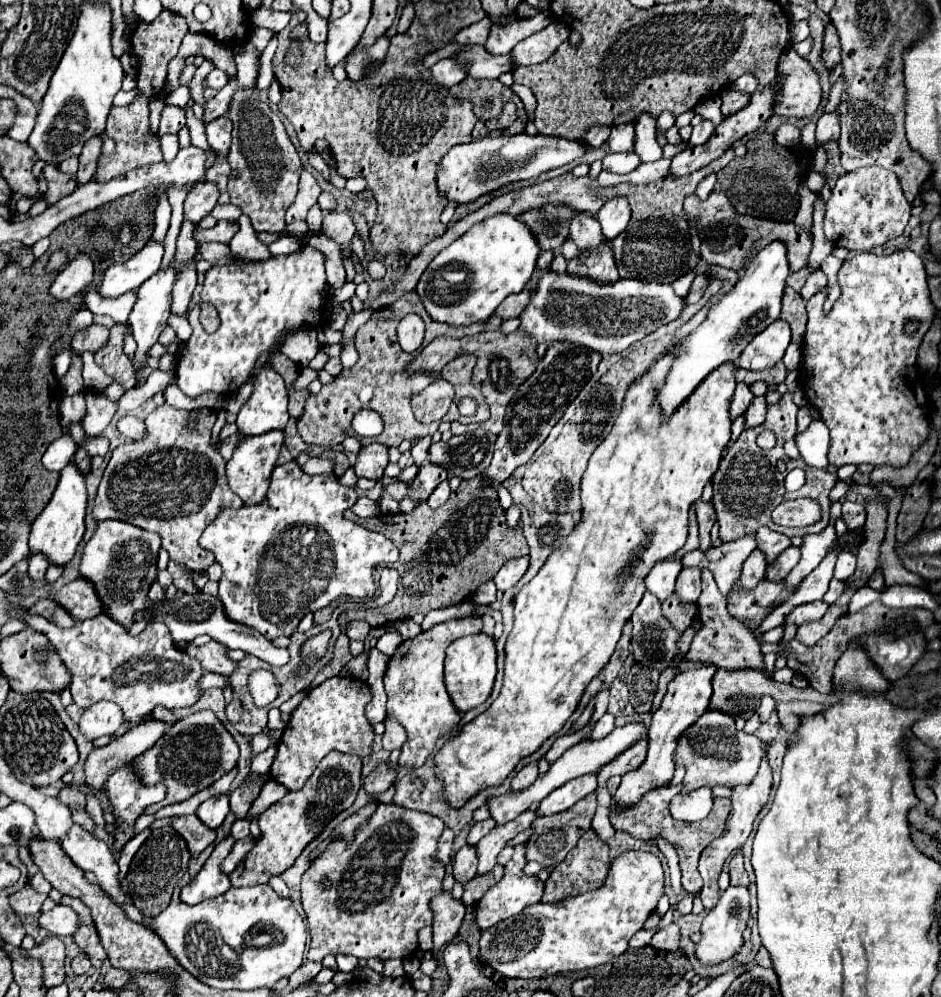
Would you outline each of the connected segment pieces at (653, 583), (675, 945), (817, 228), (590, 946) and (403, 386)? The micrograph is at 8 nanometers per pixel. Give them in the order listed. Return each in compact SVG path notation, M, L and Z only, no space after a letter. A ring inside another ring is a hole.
M667 558L663 562L659 562L645 578L645 586L651 594L655 594L661 602L667 600L673 594L675 588L675 580L681 572L681 564L679 558Z
M675 922L661 928L651 938L651 946L659 948L659 950L673 950L675 952L675 950L679 950L679 942L681 942L681 930L679 930L679 926Z
M817 194L817 200L815 200L815 210L813 210L813 252L809 256L809 268L817 270L821 266L821 262L831 254L833 250L833 244L825 240L823 236L823 214L825 214L825 202L821 198L821 194Z
M625 850L613 858L601 888L567 896L557 904L533 904L519 916L481 932L481 960L507 978L541 980L607 964L627 950L629 938L643 928L663 894L661 860L651 852Z
M407 292L405 296L401 296L397 302L393 302L387 308L377 310L369 322L365 322L355 336L355 346L359 352L359 360L353 368L343 370L335 382L325 384L321 388L319 394L311 394L311 400L307 400L307 408L305 414L297 420L297 430L301 434L301 438L307 444L319 444L319 446L337 446L341 444L347 436L355 436L361 446L373 444L373 442L381 442L385 446L399 446L403 440L413 440L413 438L423 438L423 436L433 436L441 424L439 422L431 422L431 424L421 424L415 420L413 410L411 410L411 394L421 392L431 378L429 376L405 376L403 374L403 366L409 364L415 358L415 352L409 354L405 352L399 342L397 342L397 324L401 322L401 318L409 312L415 312L423 318L425 328L429 328L429 340L423 340L423 344L429 344L433 338L439 336L450 336L454 339L463 338L463 336L471 336L471 334L479 334L485 330L483 322L471 324L471 326L451 326L445 322L435 322L427 310L423 308L417 292ZM363 328L371 328L367 332L363 332ZM361 408L373 408L375 412L381 414L385 430L375 436L375 438L363 438L357 436L351 428L351 420L353 414Z

